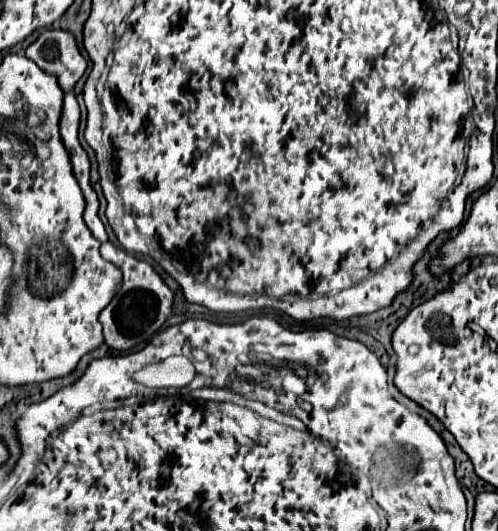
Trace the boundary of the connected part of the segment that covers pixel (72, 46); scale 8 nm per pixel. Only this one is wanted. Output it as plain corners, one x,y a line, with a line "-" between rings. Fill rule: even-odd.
44,30
28,48
26,56
44,72
54,74
64,92
72,92
86,72
88,62
78,50
76,38
68,30

